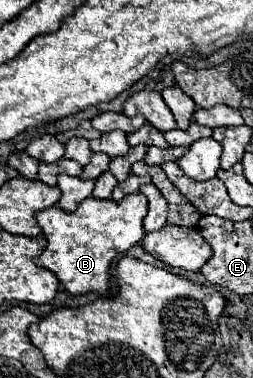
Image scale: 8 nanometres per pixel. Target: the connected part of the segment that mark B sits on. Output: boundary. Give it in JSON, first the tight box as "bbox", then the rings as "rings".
{"bbox":[36,193,148,295],"rings":[[[142,193],[126,195],[122,201],[112,199],[84,199],[74,213],[66,213],[60,207],[50,207],[38,211],[36,219],[44,231],[48,247],[36,257],[36,263],[52,271],[60,283],[72,295],[84,293],[106,293],[108,291],[108,271],[116,253],[122,253],[136,245],[144,235],[142,219],[148,211],[148,199]]]}

